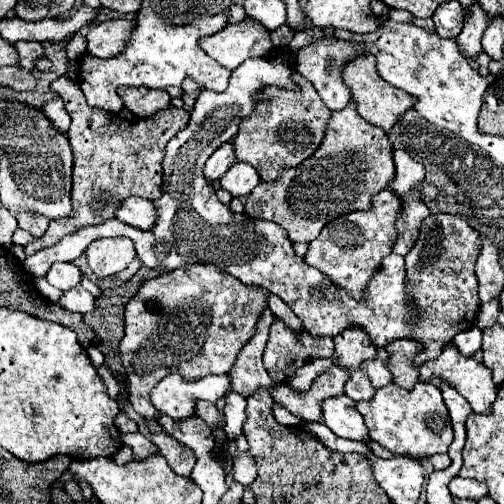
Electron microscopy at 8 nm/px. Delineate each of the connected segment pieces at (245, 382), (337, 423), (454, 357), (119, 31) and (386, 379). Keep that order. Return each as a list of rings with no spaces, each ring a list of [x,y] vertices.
[[[266,308],[256,322],[256,334],[248,344],[240,350],[240,356],[236,358],[236,364],[228,372],[232,392],[238,392],[242,396],[250,396],[258,388],[270,388],[274,382],[270,380],[268,372],[262,366],[262,352],[268,342],[268,330],[274,322],[274,314]]]
[[[346,394],[328,398],[322,404],[324,410],[324,424],[340,438],[370,442],[368,430],[364,426],[364,418],[356,410],[356,402]]]
[[[452,342],[444,344],[444,352],[436,360],[430,360],[428,364],[420,366],[420,380],[428,382],[432,378],[448,380],[470,402],[474,412],[490,412],[490,406],[498,394],[498,388],[492,382],[492,370],[484,366],[484,362],[478,362],[474,356],[464,356]]]
[[[106,20],[92,26],[86,34],[88,54],[98,58],[112,58],[124,52],[124,44],[128,44],[128,36],[132,34],[134,20]]]
[[[378,348],[376,358],[366,360],[360,366],[360,370],[368,374],[368,378],[370,378],[374,388],[382,388],[382,386],[392,382],[392,372],[388,368],[388,352],[386,352],[386,348]]]

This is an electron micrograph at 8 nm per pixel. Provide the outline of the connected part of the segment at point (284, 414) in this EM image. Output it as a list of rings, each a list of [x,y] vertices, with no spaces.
[[[274,404],[272,414],[278,420],[278,424],[282,424],[282,426],[300,426],[300,420],[296,416],[292,416],[286,408],[280,408],[278,404]]]

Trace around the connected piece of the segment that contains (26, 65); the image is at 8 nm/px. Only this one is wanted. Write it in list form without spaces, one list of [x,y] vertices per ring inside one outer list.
[[[16,42],[14,46],[20,54],[20,68],[34,72],[36,60],[44,56],[44,46],[40,42]]]

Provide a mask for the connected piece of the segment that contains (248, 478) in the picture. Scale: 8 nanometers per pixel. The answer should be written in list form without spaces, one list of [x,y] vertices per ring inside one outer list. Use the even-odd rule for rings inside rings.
[[[248,450],[240,452],[234,458],[234,480],[244,486],[256,480],[256,462],[252,462],[252,456],[248,456]]]

